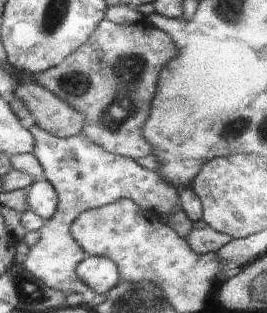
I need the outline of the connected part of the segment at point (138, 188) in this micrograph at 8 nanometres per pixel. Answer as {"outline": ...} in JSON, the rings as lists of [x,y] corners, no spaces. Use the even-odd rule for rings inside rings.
{"outline":[[[32,124],[29,130],[35,137],[33,154],[43,167],[43,178],[54,186],[59,200],[56,213],[38,230],[40,239],[29,247],[29,253],[20,264],[20,270],[30,272],[34,278],[48,284],[49,288],[70,294],[86,293],[91,287],[84,283],[78,273],[78,265],[86,257],[86,251],[76,243],[71,234],[71,223],[86,210],[99,208],[122,198],[130,198],[140,207],[154,209],[160,215],[171,214],[179,203],[179,185],[166,179],[160,171],[149,170],[132,158],[106,151],[83,133],[61,138],[48,133],[38,124]]]}

